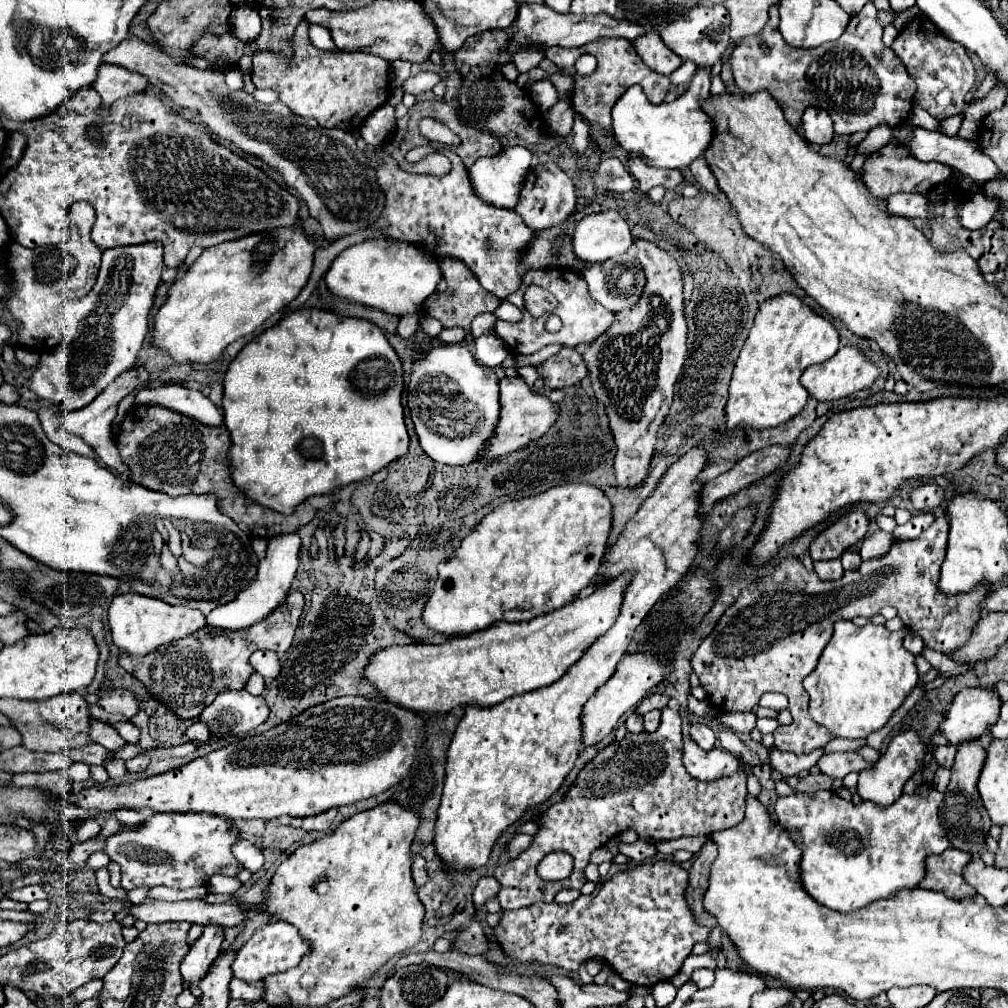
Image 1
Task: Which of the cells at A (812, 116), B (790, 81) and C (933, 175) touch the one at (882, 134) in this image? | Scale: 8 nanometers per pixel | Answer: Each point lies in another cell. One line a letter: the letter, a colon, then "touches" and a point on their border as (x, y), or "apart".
A: apart
B: touches (881, 124)
C: touches (881, 147)

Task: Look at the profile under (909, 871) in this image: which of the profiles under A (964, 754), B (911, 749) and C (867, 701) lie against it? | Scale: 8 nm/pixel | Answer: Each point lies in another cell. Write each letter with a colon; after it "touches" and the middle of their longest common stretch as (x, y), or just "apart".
A: touches (941, 822)
B: touches (882, 805)
C: apart

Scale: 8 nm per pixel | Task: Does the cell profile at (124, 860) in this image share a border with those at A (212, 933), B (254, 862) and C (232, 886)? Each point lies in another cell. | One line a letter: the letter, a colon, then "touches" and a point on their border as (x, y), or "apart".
A: apart
B: touches (234, 855)
C: touches (219, 874)

